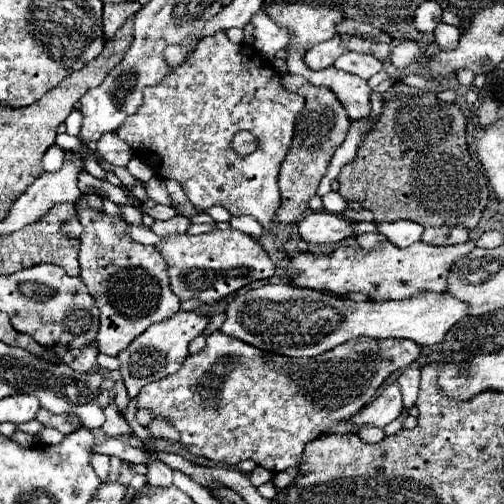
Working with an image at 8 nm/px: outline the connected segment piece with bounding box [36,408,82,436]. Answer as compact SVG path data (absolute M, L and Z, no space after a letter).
M44 408L38 410L36 420L42 422L46 428L56 428L64 436L70 432L76 432L82 426L82 422L78 420L76 414L52 414L50 410L44 410Z

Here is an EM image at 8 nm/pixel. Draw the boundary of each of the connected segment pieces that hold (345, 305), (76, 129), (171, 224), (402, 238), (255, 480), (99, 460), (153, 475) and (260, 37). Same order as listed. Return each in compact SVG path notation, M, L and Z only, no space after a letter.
M262 284L254 290L248 290L244 294L236 294L234 300L230 300L228 318L224 326L220 328L224 334L234 336L242 342L248 342L264 352L270 354L282 354L282 356L318 356L322 352L328 352L336 348L338 344L344 344L352 338L372 338L372 340L386 340L386 338L398 338L398 340L412 340L418 346L432 346L438 344L446 332L466 316L464 302L458 302L456 298L450 298L448 294L428 294L422 292L414 298L406 300L392 300L392 302L352 302L342 300L336 296L328 296L314 290L302 290L292 288L288 284Z
M74 110L68 118L66 118L66 132L72 134L72 136L78 136L80 134L80 126L82 126L82 112L80 110Z
M174 216L174 218L164 220L164 222L156 220L150 226L150 230L154 234L158 234L158 236L166 236L166 234L184 234L188 230L188 226L190 226L190 218L186 218L186 216Z
M402 220L402 222L390 222L390 224L378 224L380 232L398 248L408 248L410 244L418 242L424 226L418 226L416 222Z
M254 468L250 474L248 474L248 478L250 478L250 482L252 482L252 486L262 486L264 482L270 482L272 480L272 472L270 470L266 470L266 468Z
M95 454L91 459L91 465L102 482L108 482L110 470L110 456L106 454Z
M148 460L146 462L148 466L148 474L146 474L146 480L154 486L170 486L172 484L172 470L160 462L160 460Z
M258 10L258 14L254 14L250 22L254 24L254 48L262 52L264 58L274 60L276 52L290 42L290 32L278 28L262 10Z

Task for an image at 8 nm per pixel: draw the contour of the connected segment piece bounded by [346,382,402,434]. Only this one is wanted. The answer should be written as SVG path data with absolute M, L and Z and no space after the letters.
M394 382L378 398L374 398L368 406L364 406L354 418L346 420L346 432L360 434L362 426L366 424L384 428L386 424L396 420L400 412L402 412L402 394L398 384Z

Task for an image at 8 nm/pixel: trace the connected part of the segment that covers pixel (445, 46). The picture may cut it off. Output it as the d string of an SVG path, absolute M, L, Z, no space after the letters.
M440 22L434 30L434 36L436 36L436 44L442 48L442 50L452 50L456 44L458 44L458 38L460 38L460 30L450 26L450 24L444 24Z

